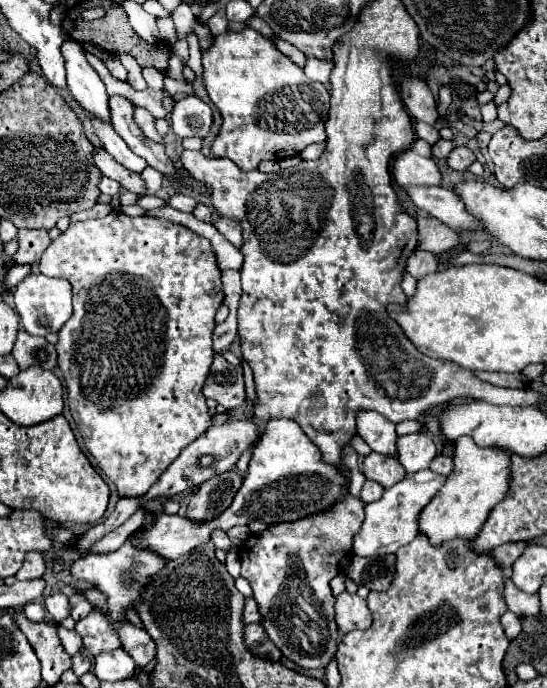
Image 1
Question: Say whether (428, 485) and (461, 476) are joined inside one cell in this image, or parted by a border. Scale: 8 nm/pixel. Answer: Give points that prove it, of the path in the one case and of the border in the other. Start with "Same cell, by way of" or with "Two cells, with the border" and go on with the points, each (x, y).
Two cells, with the border (419, 532), (420, 515), (426, 508), (426, 505), (432, 501), (436, 493), (444, 486), (447, 476)

